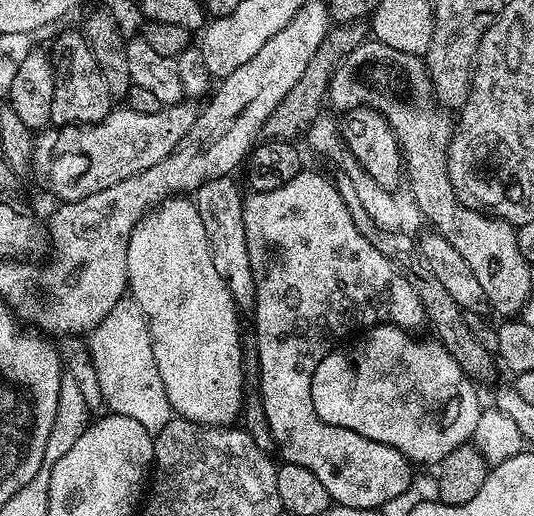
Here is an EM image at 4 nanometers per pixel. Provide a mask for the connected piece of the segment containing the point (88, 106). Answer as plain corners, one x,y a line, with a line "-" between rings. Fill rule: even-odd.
79,30
64,31
56,39
54,70
58,76
54,101
52,102
51,122
56,127
78,127
81,123
100,123
114,107
112,94
106,89
102,69
94,61
88,42

